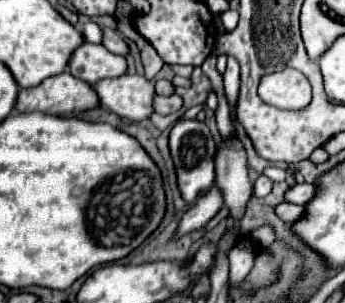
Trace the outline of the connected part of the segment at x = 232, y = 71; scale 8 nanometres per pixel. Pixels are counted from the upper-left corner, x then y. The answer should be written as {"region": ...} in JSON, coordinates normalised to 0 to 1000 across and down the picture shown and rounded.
{"region":[[[664,188],[658,234],[646,241],[646,261],[652,261],[652,307],[664,327],[664,353],[670,353],[670,366],[681,366],[687,314],[693,314],[693,208],[687,208],[687,195]]]}

